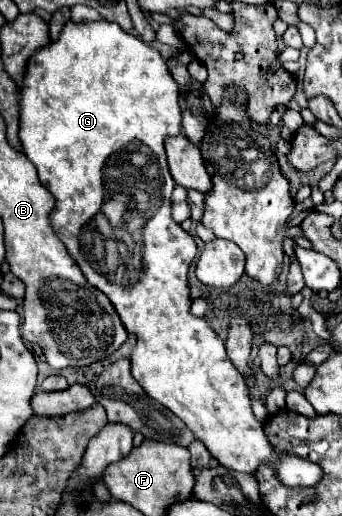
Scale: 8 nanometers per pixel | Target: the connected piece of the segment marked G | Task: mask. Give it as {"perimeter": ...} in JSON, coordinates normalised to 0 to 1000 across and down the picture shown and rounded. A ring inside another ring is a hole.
{"perimeter":[[[196,43],[173,78],[102,101],[102,109],[85,116],[79,147],[61,171],[56,244],[56,267],[73,302],[102,318],[120,357],[167,388],[167,399],[149,415],[149,434],[167,457],[225,504],[249,539],[336,589],[336,601],[348,601],[371,643],[401,651],[401,671],[383,686],[389,733],[447,775],[523,806],[547,829],[570,837],[570,849],[588,853],[646,895],[646,903],[746,919],[757,899],[775,899],[804,911],[810,930],[839,946],[927,942],[944,926],[944,907],[909,891],[886,891],[857,876],[816,876],[798,868],[775,841],[769,818],[740,802],[711,725],[658,686],[658,663],[623,643],[599,616],[570,616],[553,605],[558,578],[547,527],[576,492],[576,473],[564,457],[500,422],[500,372],[512,364],[512,349],[494,337],[477,287],[488,264],[523,264],[535,252],[523,163],[506,155],[465,97],[424,85],[412,74],[360,62],[342,43]],[[336,345],[360,345],[360,372],[389,395],[401,395],[406,422],[418,419],[418,446],[371,446],[342,461],[295,457],[295,446],[272,438],[278,419],[319,380],[313,360],[348,360],[336,357]]]}

